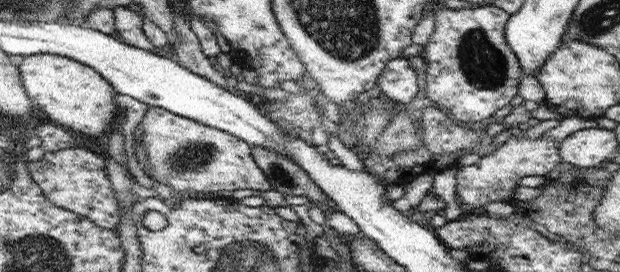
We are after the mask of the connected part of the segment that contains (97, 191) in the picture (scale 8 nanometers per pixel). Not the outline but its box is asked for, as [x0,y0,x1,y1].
[26,146,120,229]

